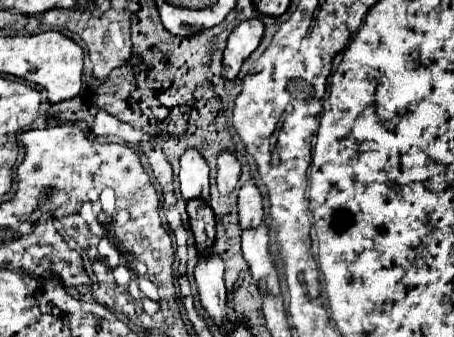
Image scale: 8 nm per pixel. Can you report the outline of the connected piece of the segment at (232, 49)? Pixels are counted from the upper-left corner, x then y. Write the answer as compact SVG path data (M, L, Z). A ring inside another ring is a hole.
M246 20L238 24L228 36L228 46L224 50L224 78L234 80L240 72L242 62L258 48L264 34L262 20Z

